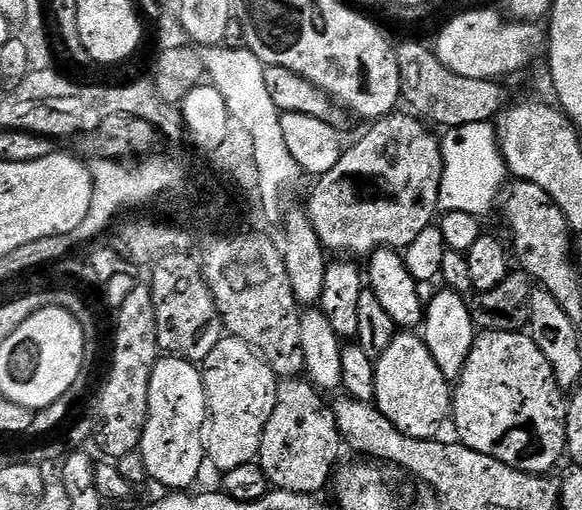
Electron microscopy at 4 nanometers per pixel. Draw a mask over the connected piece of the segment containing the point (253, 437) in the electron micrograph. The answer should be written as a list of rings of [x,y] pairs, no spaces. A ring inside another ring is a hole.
[[[226,335],[207,354],[200,365],[205,387],[205,455],[221,474],[235,470],[235,466],[252,464],[258,459],[263,442],[263,430],[275,410],[279,378],[271,366],[247,342]]]

